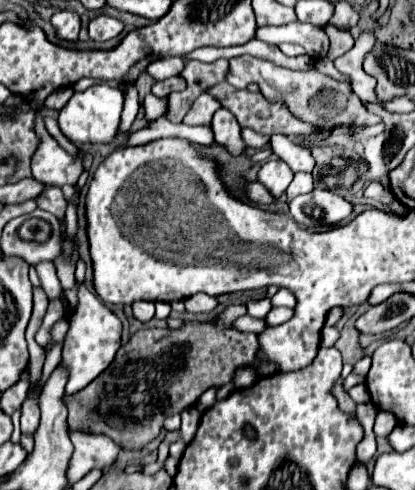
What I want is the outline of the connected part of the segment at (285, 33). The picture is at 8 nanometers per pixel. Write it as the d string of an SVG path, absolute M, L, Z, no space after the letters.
M291 22L283 26L265 26L257 28L257 38L267 44L281 44L281 42L293 42L305 48L305 52L313 58L325 58L329 52L329 38L323 30L303 24L303 22Z

